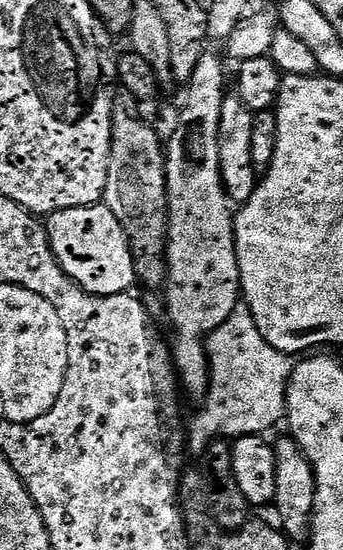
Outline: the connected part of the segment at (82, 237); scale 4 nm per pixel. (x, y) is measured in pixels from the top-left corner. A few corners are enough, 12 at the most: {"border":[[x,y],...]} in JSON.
{"border":[[101,203],[48,218],[84,291],[125,296],[139,265],[123,217]]}

